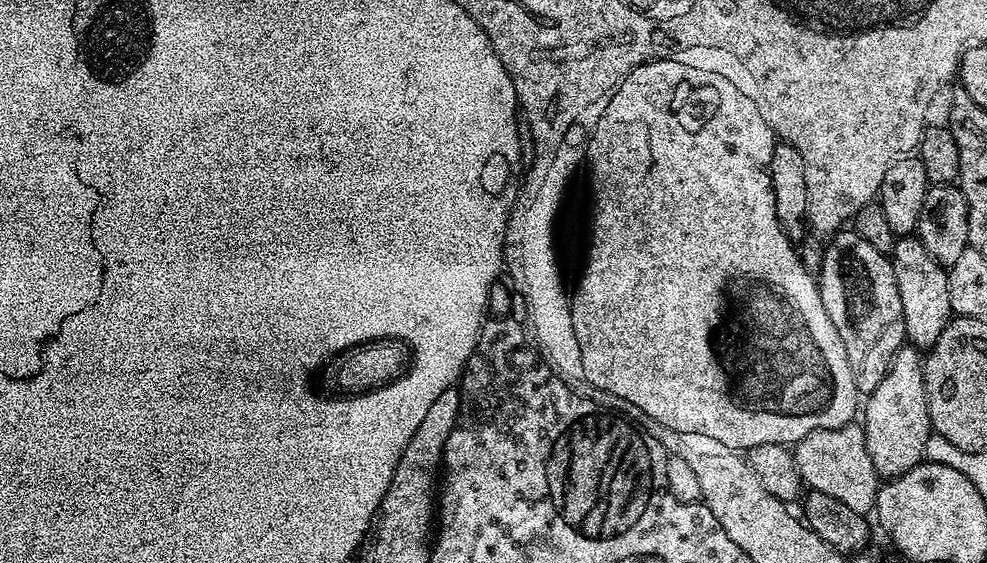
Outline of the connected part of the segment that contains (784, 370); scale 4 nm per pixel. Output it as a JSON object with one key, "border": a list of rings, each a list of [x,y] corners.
{"border":[[[650,60],[646,64],[638,65],[633,72],[628,74],[628,77],[620,84],[620,89],[614,94],[614,98],[610,98],[603,114],[595,117],[594,123],[596,123],[596,129],[593,130],[592,137],[588,140],[588,164],[592,167],[590,185],[595,188],[596,196],[600,196],[600,216],[596,216],[596,248],[592,248],[592,264],[588,264],[588,276],[584,276],[584,288],[580,288],[580,296],[576,296],[575,325],[576,331],[581,332],[577,337],[577,342],[580,347],[581,366],[579,371],[582,376],[585,376],[594,387],[608,392],[609,397],[622,398],[625,405],[628,406],[633,404],[638,411],[645,412],[652,420],[657,420],[655,423],[659,427],[678,430],[686,434],[702,434],[706,438],[718,438],[718,442],[737,450],[757,448],[763,444],[794,446],[802,438],[806,438],[806,434],[810,434],[814,430],[834,430],[835,428],[845,428],[847,424],[853,423],[857,419],[858,409],[862,404],[862,393],[860,387],[856,385],[854,370],[850,370],[850,358],[846,358],[846,346],[842,342],[838,330],[834,330],[834,322],[830,322],[830,314],[826,314],[826,306],[822,306],[822,294],[817,277],[813,273],[811,276],[804,269],[804,264],[800,261],[799,254],[796,253],[797,245],[784,232],[776,213],[769,168],[778,137],[766,122],[760,107],[745,92],[738,90],[738,86],[734,86],[734,82],[722,78],[722,74],[686,66],[680,60]]]}

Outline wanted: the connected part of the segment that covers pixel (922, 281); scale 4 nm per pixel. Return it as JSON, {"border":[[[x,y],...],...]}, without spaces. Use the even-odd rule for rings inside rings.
{"border":[[[915,235],[897,239],[890,259],[898,282],[898,294],[902,294],[907,343],[913,348],[931,350],[954,315],[950,306],[950,286],[945,265],[939,264]]]}

